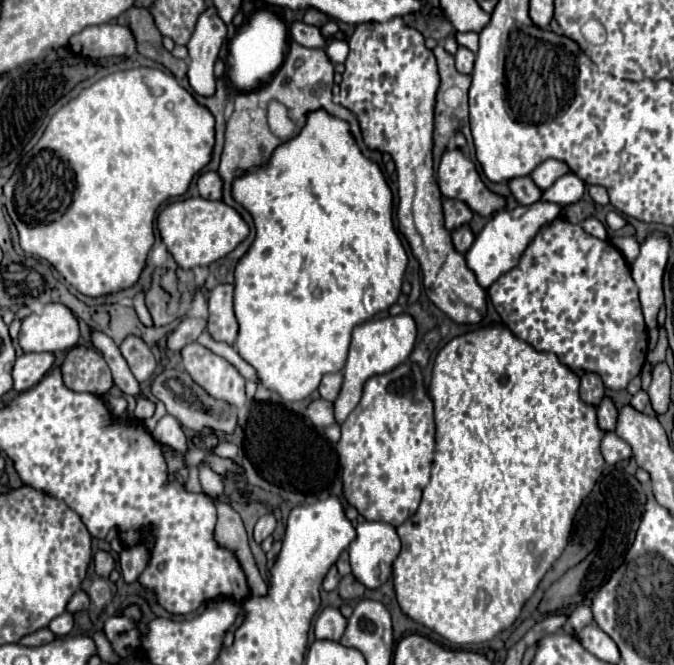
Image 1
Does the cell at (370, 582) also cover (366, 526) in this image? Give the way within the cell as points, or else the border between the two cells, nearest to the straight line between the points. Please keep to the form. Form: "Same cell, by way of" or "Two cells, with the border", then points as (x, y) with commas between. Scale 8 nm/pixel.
Same cell, by way of (367, 554)

